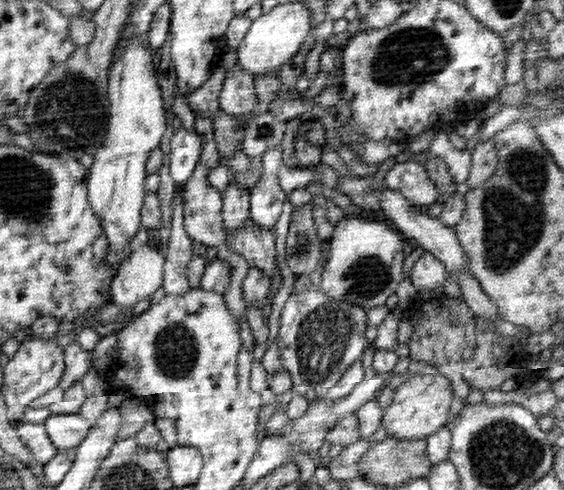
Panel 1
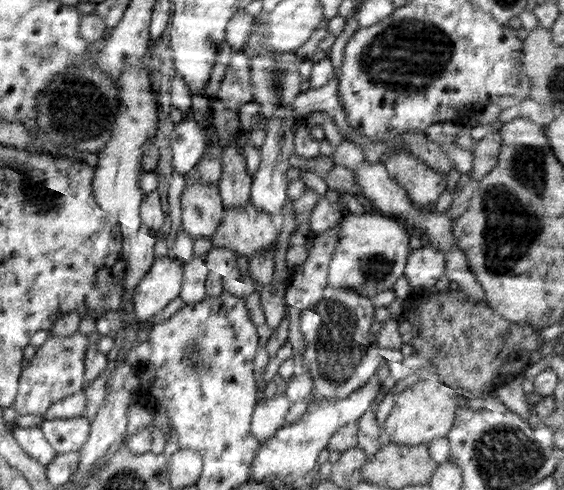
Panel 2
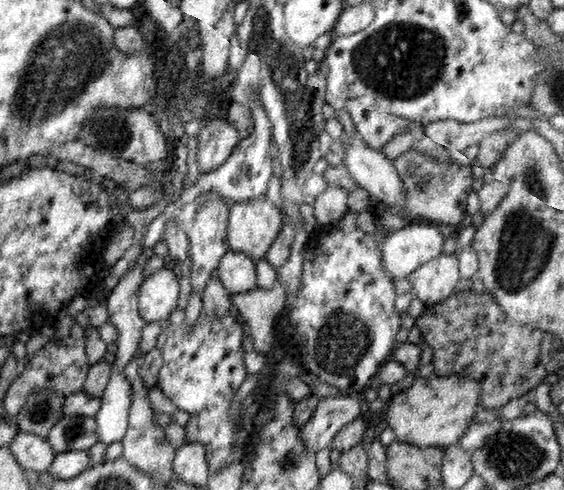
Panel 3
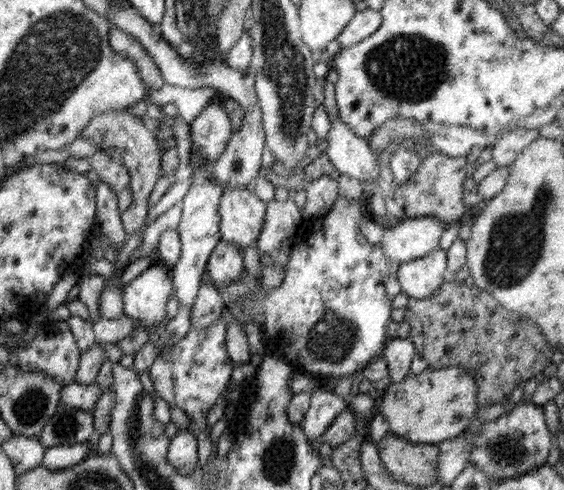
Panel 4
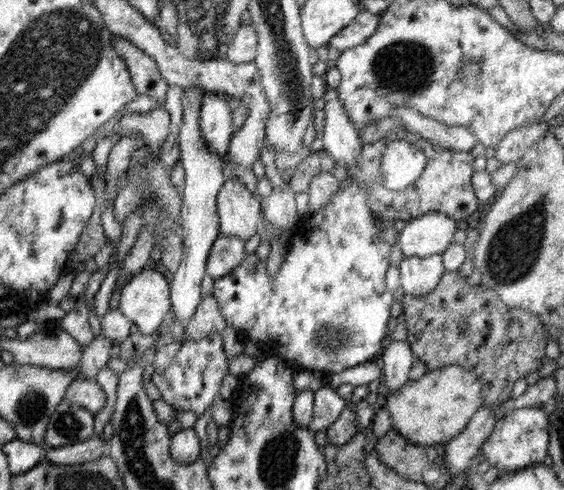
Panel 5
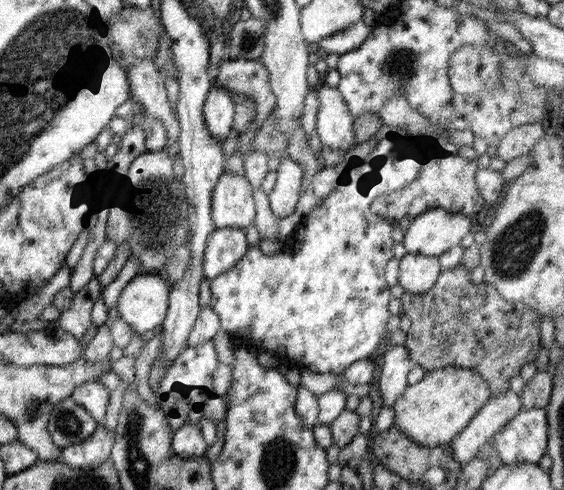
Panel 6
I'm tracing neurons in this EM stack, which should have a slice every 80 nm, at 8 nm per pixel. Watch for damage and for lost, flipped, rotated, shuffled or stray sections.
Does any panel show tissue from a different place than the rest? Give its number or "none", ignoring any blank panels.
none

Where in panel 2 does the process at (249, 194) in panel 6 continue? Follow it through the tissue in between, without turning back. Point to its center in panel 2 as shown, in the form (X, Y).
(245, 230)

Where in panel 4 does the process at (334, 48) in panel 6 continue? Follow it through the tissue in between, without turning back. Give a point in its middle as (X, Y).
(363, 26)

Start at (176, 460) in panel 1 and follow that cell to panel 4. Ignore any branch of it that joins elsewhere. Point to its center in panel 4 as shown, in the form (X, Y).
(183, 454)

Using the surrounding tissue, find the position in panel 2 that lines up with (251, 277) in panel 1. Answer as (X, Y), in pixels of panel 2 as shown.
(253, 272)

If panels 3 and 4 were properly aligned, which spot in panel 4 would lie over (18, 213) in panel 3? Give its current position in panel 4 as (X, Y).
(8, 208)

